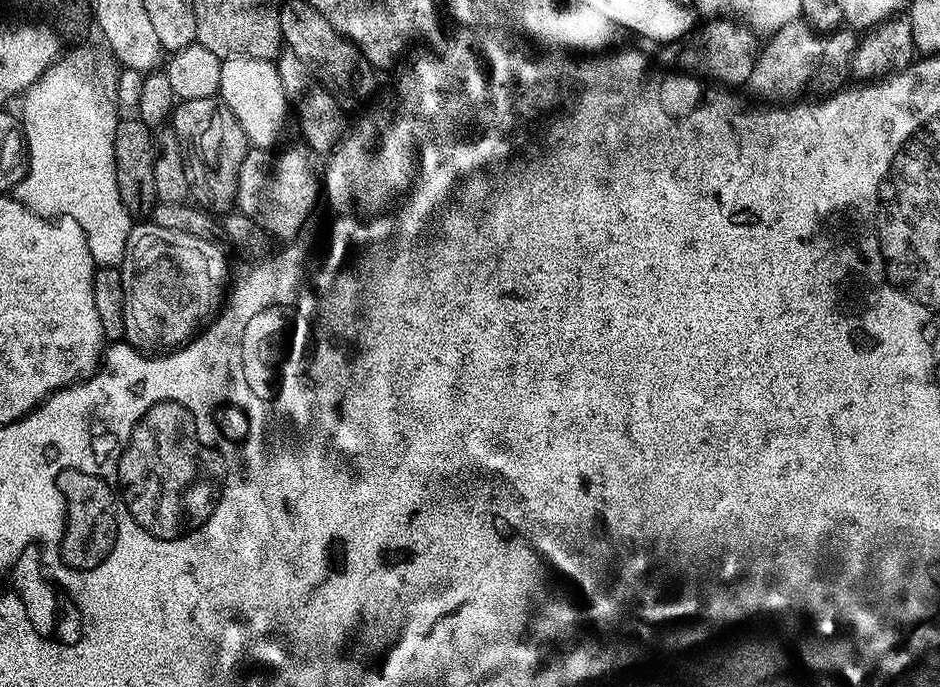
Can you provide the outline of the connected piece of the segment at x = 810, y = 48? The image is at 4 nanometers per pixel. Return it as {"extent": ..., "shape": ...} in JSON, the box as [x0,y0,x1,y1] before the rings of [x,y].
{"extent":[747,18,823,106],"shape":[[[803,18],[782,26],[782,30],[771,33],[763,41],[760,56],[754,62],[754,74],[750,74],[747,87],[752,88],[754,95],[764,99],[761,101],[772,106],[795,101],[799,97],[796,95],[808,83],[813,83],[822,62],[823,46],[821,33],[815,32]]]}

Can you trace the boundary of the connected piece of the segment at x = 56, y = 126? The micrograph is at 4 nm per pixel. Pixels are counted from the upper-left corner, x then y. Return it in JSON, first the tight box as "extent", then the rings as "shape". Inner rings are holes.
{"extent":[14,42,134,268],"shape":[[[82,42],[67,49],[23,93],[22,127],[28,141],[28,173],[16,184],[14,199],[45,218],[74,218],[74,222],[82,226],[82,234],[86,234],[86,246],[90,246],[93,264],[115,268],[126,254],[126,238],[130,238],[134,217],[123,205],[115,177],[114,136],[118,109],[109,81],[107,84],[100,73],[100,64],[110,56],[103,45],[90,43]]]}

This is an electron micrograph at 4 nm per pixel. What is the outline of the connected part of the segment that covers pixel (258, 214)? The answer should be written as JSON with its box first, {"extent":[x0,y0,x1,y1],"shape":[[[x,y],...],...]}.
{"extent":[234,143,322,242],"shape":[[[297,143],[293,148],[281,147],[277,152],[249,147],[246,158],[242,158],[240,169],[236,172],[234,185],[235,207],[242,214],[254,218],[254,222],[258,222],[269,237],[281,236],[284,242],[301,235],[300,227],[315,210],[316,199],[319,201],[322,196],[322,176],[318,164],[316,168],[312,161],[314,152],[306,143]]]}

